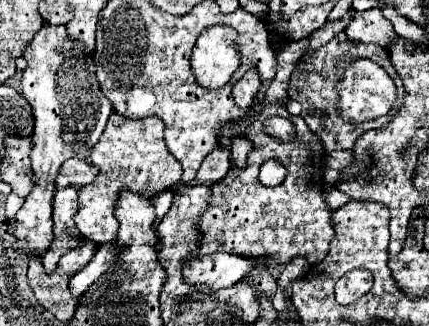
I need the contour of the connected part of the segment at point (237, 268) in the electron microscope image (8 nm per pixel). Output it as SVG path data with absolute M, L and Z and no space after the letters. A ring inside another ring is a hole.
M213 253L213 255L197 255L195 259L187 259L187 263L183 265L183 279L185 283L193 285L193 287L209 287L209 291L219 291L223 287L231 287L233 283L237 283L253 265L265 265L267 261L263 259L247 259L247 257L239 257L239 255L229 255L229 253Z

